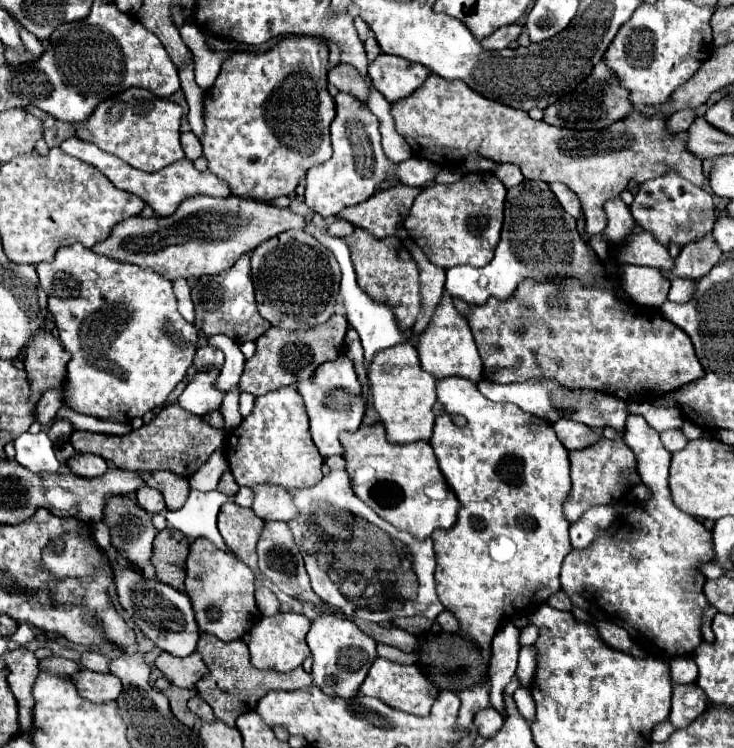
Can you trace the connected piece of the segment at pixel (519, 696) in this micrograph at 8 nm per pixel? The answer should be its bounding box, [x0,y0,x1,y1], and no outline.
[513,687,535,723]

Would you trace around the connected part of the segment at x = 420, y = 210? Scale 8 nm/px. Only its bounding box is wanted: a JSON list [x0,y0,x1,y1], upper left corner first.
[405,173,505,269]

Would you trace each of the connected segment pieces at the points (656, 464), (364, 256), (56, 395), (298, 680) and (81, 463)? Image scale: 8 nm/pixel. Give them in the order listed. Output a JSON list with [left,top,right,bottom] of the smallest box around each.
[[561,415,713,661],[343,227,423,331],[37,387,63,425],[195,633,311,727],[67,455,107,479]]

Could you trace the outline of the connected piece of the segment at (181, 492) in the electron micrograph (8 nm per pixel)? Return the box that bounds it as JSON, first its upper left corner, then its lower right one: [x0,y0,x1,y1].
[141,471,191,511]

